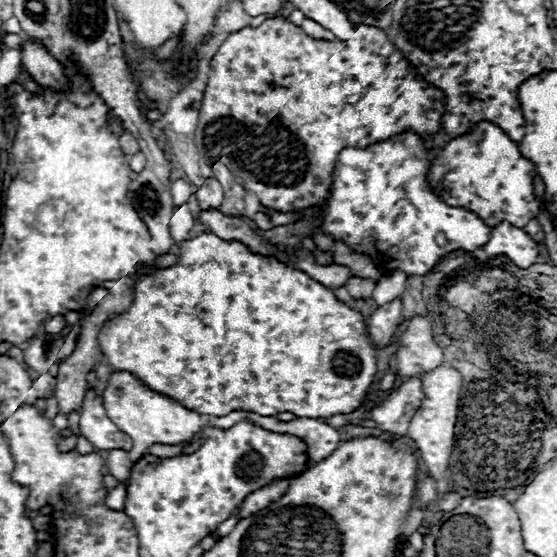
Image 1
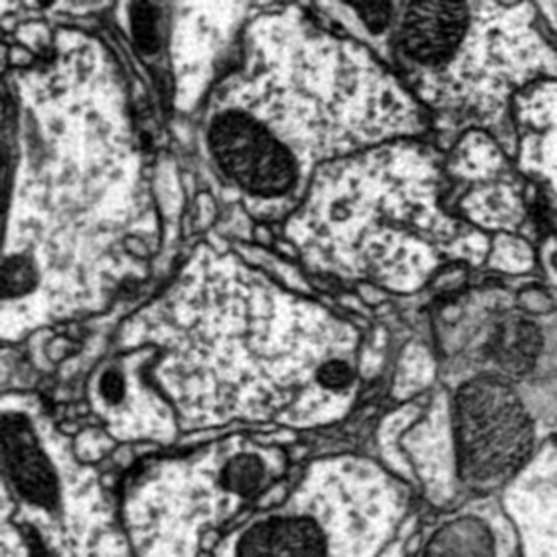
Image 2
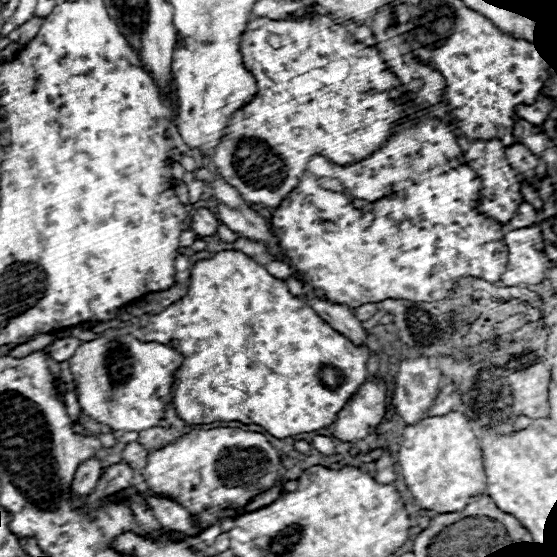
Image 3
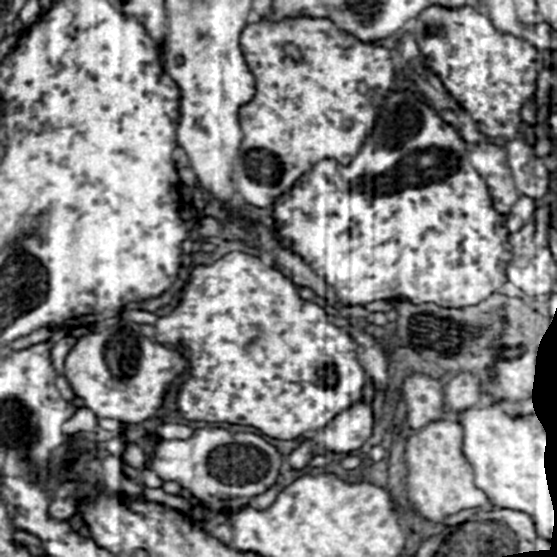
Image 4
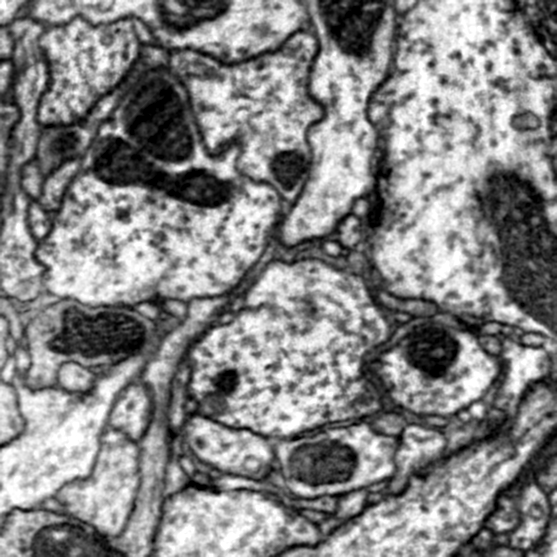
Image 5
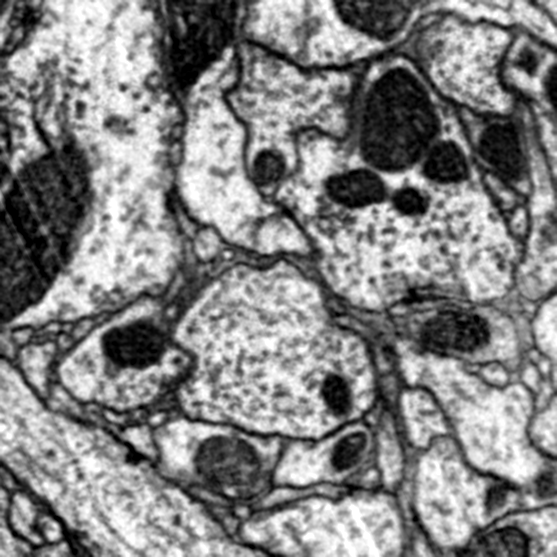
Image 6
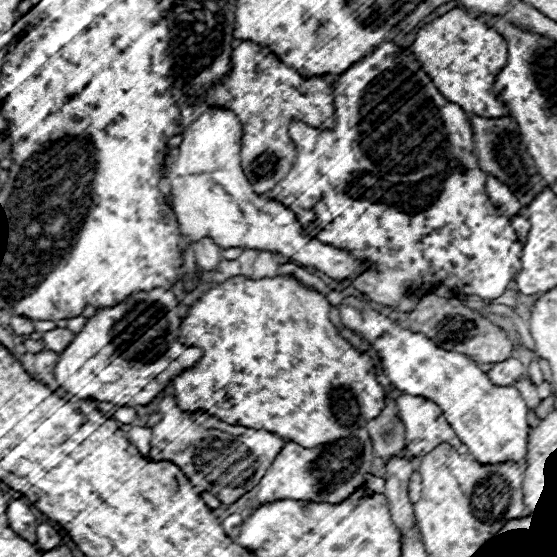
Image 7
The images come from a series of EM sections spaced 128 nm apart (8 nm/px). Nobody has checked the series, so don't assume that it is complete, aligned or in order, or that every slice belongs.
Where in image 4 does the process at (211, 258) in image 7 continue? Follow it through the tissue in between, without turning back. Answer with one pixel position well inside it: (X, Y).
(208, 227)

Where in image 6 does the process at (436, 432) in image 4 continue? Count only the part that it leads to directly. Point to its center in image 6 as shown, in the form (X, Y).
(452, 503)

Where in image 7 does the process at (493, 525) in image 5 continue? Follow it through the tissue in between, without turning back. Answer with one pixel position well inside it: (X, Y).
(48, 537)

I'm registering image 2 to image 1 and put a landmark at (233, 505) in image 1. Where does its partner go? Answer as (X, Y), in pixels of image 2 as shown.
(225, 513)

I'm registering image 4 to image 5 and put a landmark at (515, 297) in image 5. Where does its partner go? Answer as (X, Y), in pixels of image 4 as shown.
(41, 297)

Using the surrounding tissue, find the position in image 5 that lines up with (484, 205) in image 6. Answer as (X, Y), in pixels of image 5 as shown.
(72, 205)

